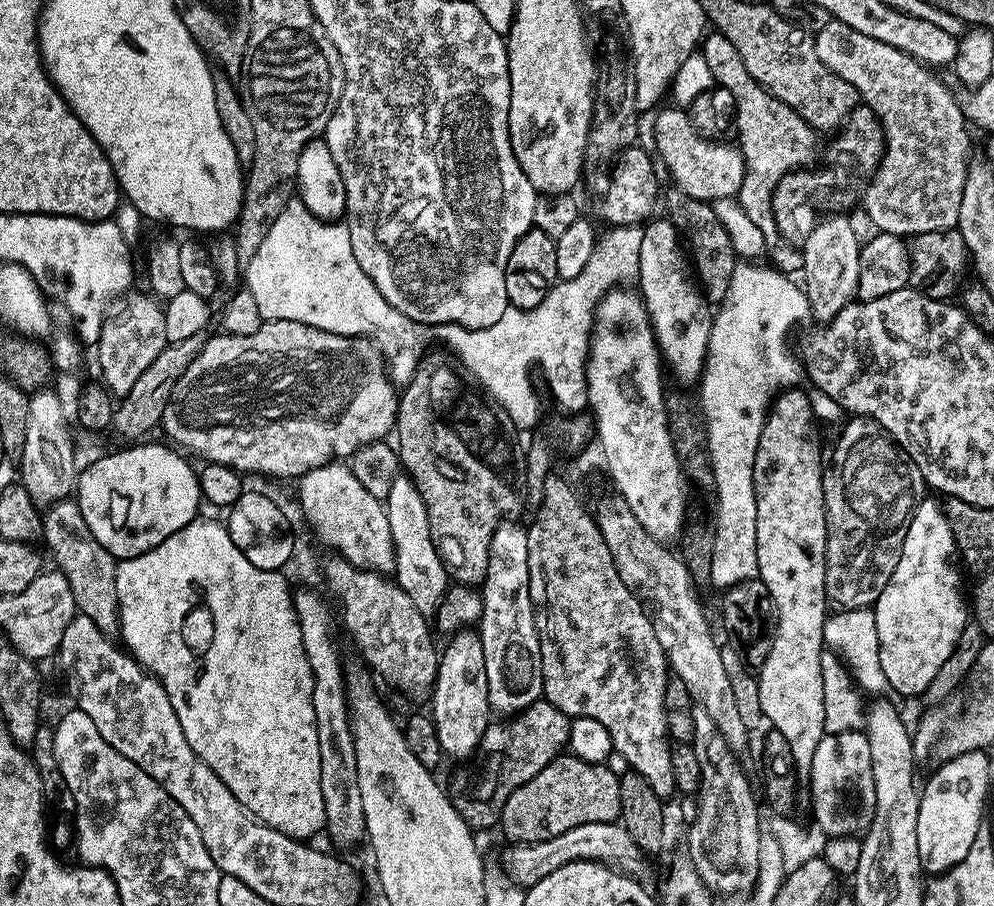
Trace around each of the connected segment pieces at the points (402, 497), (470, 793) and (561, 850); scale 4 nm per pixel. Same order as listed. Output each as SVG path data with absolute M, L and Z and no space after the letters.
M399 474L394 478L389 496L382 503L386 518L390 518L390 538L394 538L396 584L410 597L410 602L418 606L425 618L435 617L436 609L450 586L450 577L430 538L430 518L426 518L426 502L422 502L422 494L418 494L418 486L414 486L412 479L407 474Z
M546 699L536 700L524 711L501 720L504 720L501 724L488 723L482 734L478 749L480 765L477 766L468 788L451 789L450 792L453 806L473 830L495 829L500 823L506 798L510 798L510 794L514 794L518 786L530 782L530 778L538 775L550 761L568 748L572 720Z
M590 822L582 826L574 826L574 830L566 830L566 834L554 834L554 838L546 838L542 842L533 844L512 844L502 855L502 863L505 874L513 884L519 886L531 886L546 878L546 874L552 874L558 866L564 866L575 860L598 860L601 864L623 872L624 875L633 878L643 877L648 864L644 861L645 849L640 848L630 838L623 823Z

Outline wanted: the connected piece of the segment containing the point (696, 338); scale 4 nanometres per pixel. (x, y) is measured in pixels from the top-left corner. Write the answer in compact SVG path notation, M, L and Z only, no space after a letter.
M668 218L656 219L649 219L643 225L642 258L638 258L638 291L644 297L648 316L652 319L656 345L660 348L667 371L672 371L684 383L681 385L692 386L699 381L700 375L704 372L713 313L704 292L698 287L690 271L679 232Z

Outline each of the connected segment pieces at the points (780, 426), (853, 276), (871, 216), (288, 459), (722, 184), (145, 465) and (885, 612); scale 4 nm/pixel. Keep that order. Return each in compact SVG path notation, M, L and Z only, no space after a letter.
M793 386L773 399L752 469L758 506L758 578L770 594L775 620L770 654L758 670L757 696L765 721L790 742L797 777L808 778L814 750L826 735L822 654L826 651L823 626L830 601L826 594L826 464L820 461L820 436L816 433L812 400L800 390Z
M828 214L814 226L802 245L804 266L802 287L808 299L808 311L816 322L833 320L837 314L857 299L858 274L860 273L861 237L856 237L852 224L844 214Z
M833 19L826 22L826 26L822 26L822 30L815 33L814 39L818 58L822 58L822 62L835 76L850 82L850 86L855 88L856 93L860 95L861 101L878 117L880 125L884 127L884 156L880 159L880 165L877 166L875 172L871 173L872 185L864 192L864 212L868 215L869 222L873 224L873 229L876 232L894 234L901 238L911 238L934 230L955 228L958 222L958 209L962 206L962 190L966 186L966 174L970 163L970 157L968 157L968 128L970 129L970 124L965 117L961 101L956 101L952 97L951 90L932 73L935 71L929 70L919 60L907 56L902 50L894 50L894 46L890 46L886 42L878 42L878 38L866 38L866 34L858 34L858 30L850 30L850 26L846 26L846 22L838 22Z
M289 320L264 322L261 328L254 334L250 334L249 337L219 335L203 341L200 351L192 359L190 366L186 366L186 374L182 374L182 378L178 378L178 382L170 394L170 402L166 402L162 429L164 428L165 434L169 436L167 439L173 445L183 449L185 453L193 452L194 455L201 456L201 461L225 464L227 468L234 468L241 474L261 472L264 476L301 475L300 477L303 477L311 469L351 458L356 451L367 444L383 441L393 435L396 426L398 388L386 371L386 364L382 359L380 349L371 340L362 336L330 334L324 330L318 330L314 326L306 326L302 322L290 322Z
M676 106L671 107L661 107L655 113L657 116L654 152L659 163L668 167L668 172L672 175L672 184L694 199L715 202L735 197L742 186L745 169L744 156L739 147L732 145L731 148L728 142L717 142L701 136L693 126L691 115L687 111Z
M136 442L124 446L121 452L98 457L77 475L74 485L74 499L82 510L82 518L86 518L86 526L90 526L90 534L117 561L141 556L158 546L197 519L196 511L202 508L197 469L192 469L183 460L185 457L167 443L144 443L148 442Z
M921 499L912 512L912 525L906 530L898 566L894 566L894 574L890 574L874 605L878 656L881 658L882 674L886 676L887 687L891 690L893 688L900 696L916 698L923 697L926 686L934 682L934 674L942 670L946 658L950 658L958 642L958 634L962 634L962 630L970 622L970 608L968 612L967 606L964 605L964 596L960 593L961 565L958 563L956 539L950 530L950 522L944 517L941 501L928 499Z

